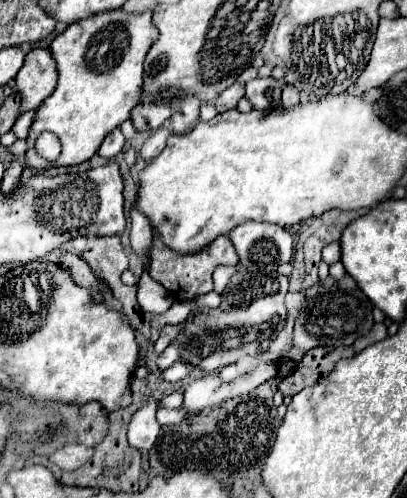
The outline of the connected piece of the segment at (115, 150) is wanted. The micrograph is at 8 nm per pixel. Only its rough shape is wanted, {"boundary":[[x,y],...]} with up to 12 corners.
{"boundary":[[119,128],[107,134],[101,148],[101,158],[111,160],[123,150],[125,136]]}

